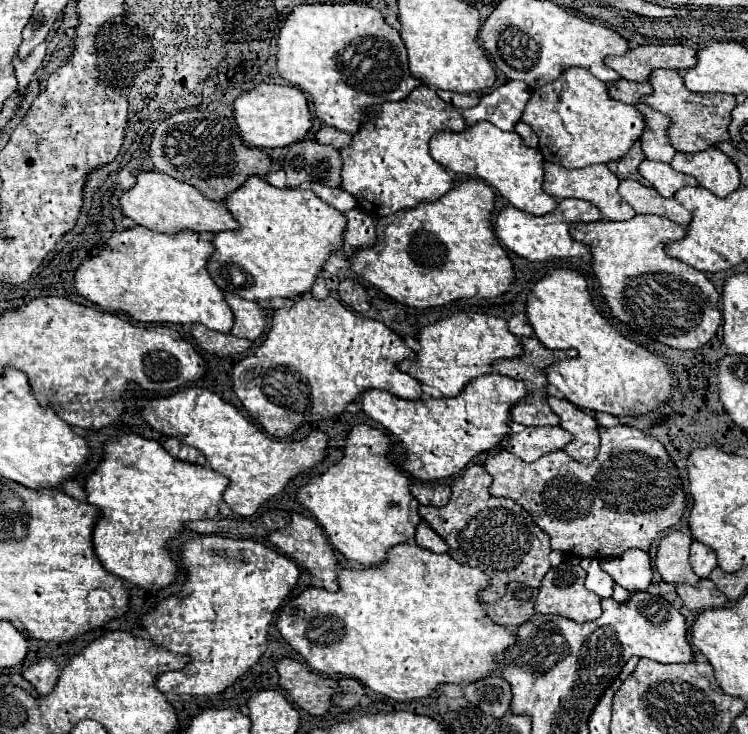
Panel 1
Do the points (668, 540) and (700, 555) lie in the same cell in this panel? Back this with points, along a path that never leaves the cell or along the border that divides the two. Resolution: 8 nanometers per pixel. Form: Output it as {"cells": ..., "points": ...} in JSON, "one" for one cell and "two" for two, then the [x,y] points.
{"cells":"two","points":[[694,539],[690,547],[689,560],[691,566],[693,567],[693,572],[695,572],[695,574],[697,574],[697,576],[700,579]]}

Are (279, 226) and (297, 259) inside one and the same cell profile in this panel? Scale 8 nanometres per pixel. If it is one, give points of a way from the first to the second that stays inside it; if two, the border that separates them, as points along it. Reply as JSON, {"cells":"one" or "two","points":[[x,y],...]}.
{"cells":"one","points":[[294,239]]}

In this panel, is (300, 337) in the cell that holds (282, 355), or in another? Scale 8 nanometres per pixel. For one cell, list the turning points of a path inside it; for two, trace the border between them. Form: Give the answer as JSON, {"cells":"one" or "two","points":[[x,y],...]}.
{"cells":"one","points":[[284,358]]}

